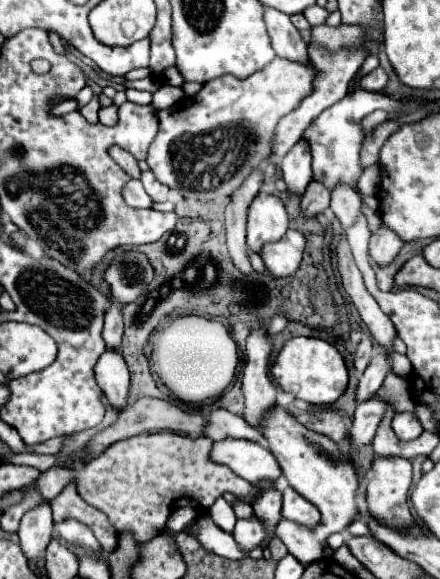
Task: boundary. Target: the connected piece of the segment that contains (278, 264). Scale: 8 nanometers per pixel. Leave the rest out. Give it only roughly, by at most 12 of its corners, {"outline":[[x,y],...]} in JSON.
{"outline":[[289,229],[263,247],[261,257],[275,277],[299,269],[305,235]]}

